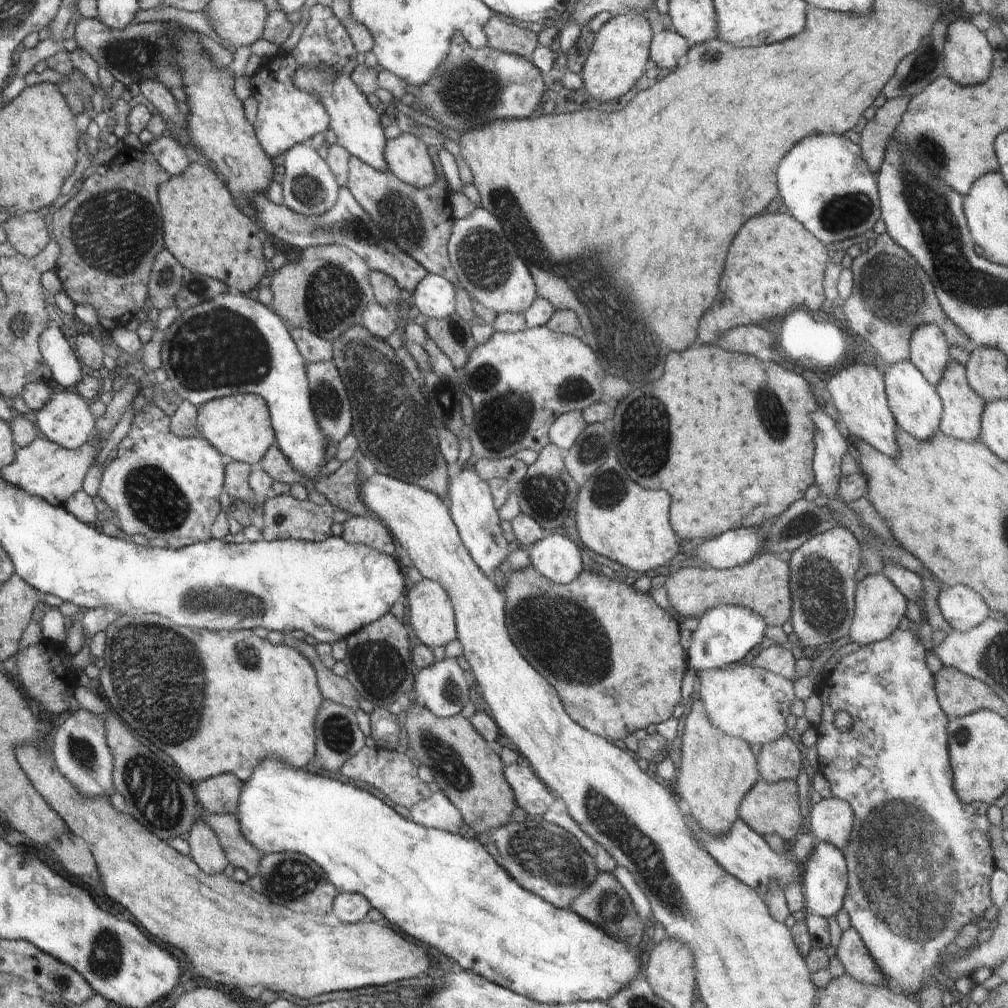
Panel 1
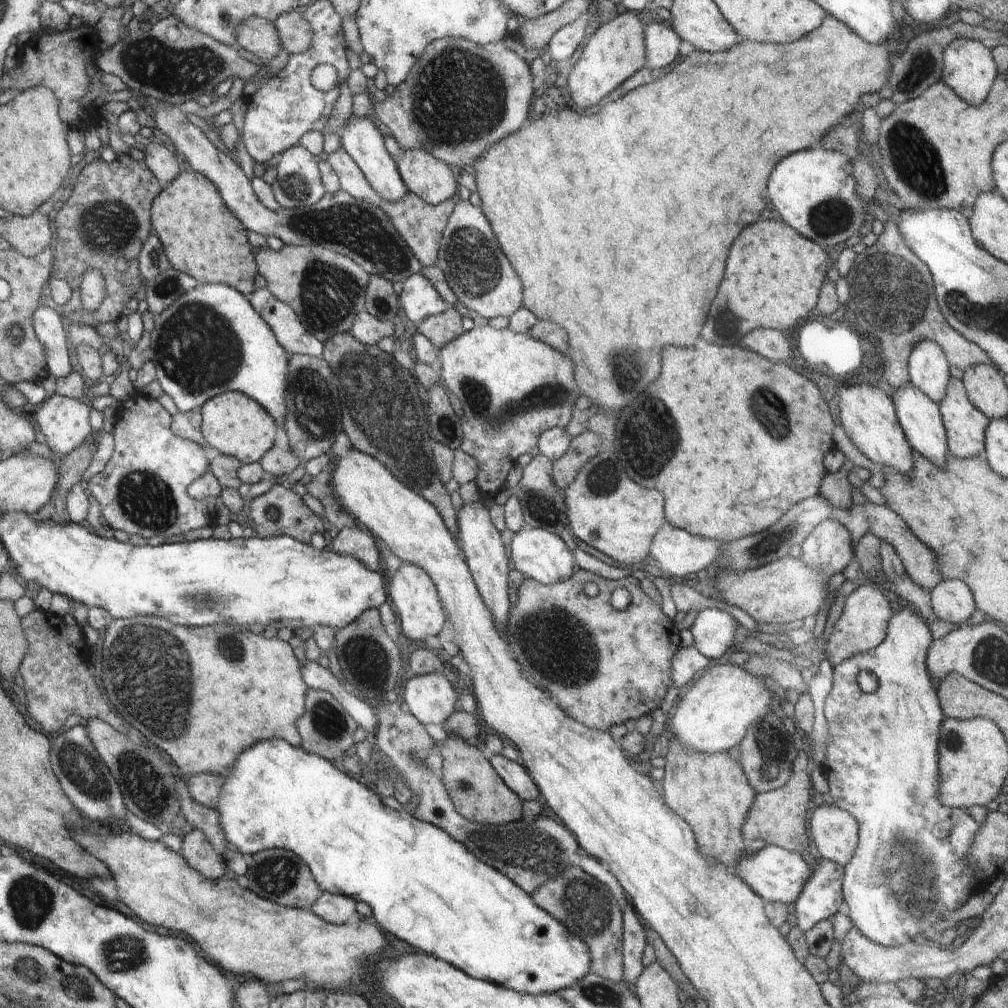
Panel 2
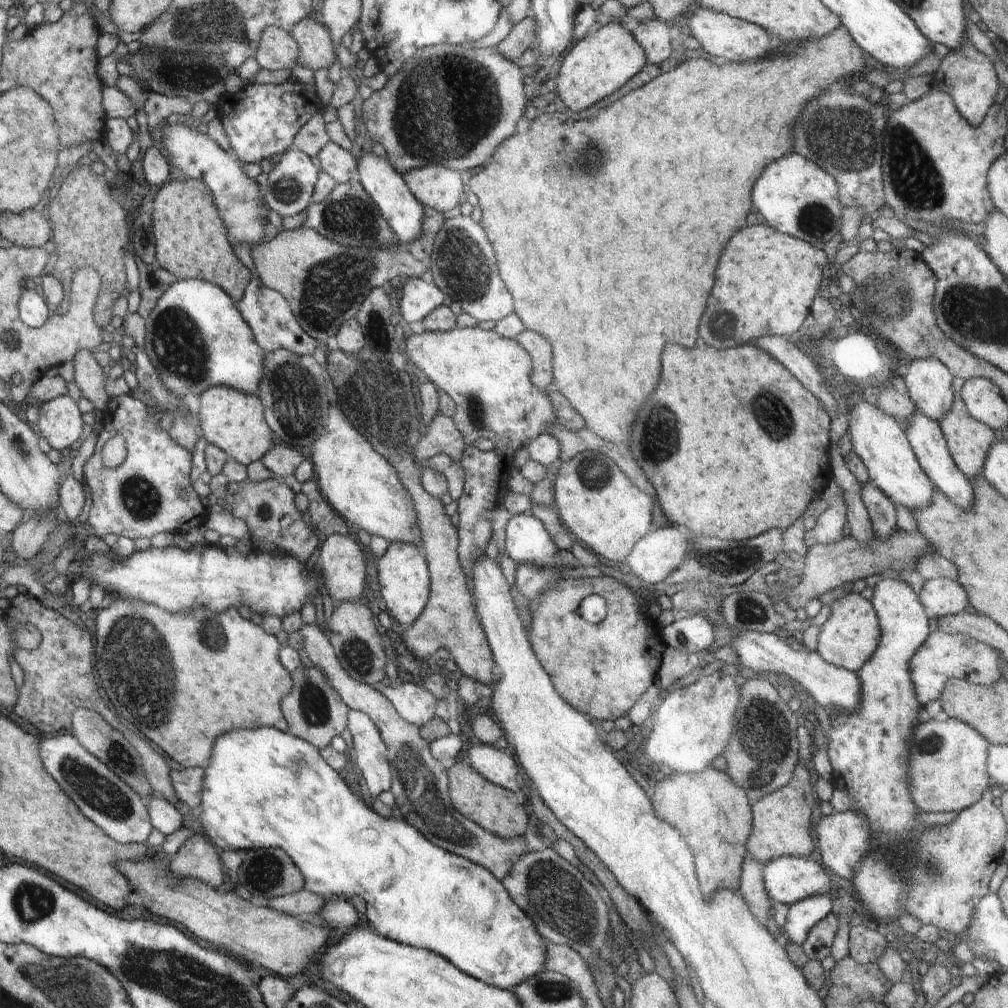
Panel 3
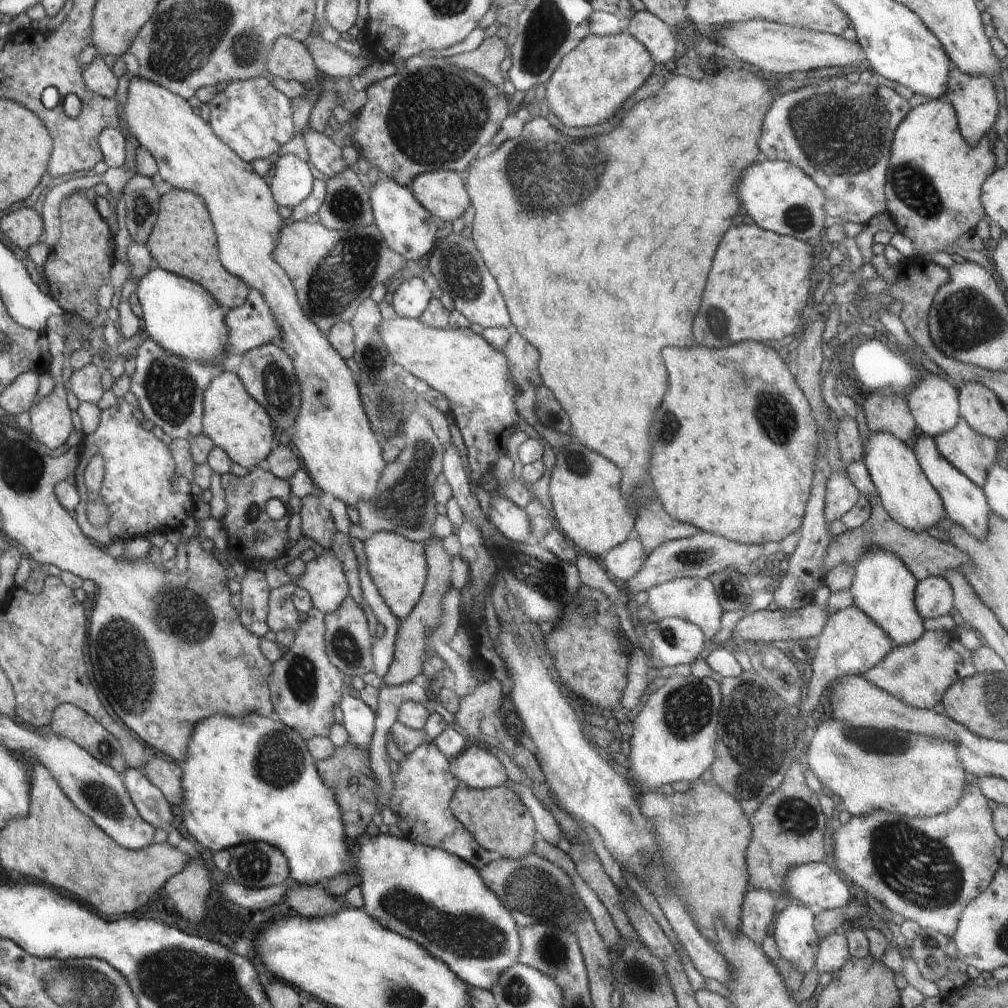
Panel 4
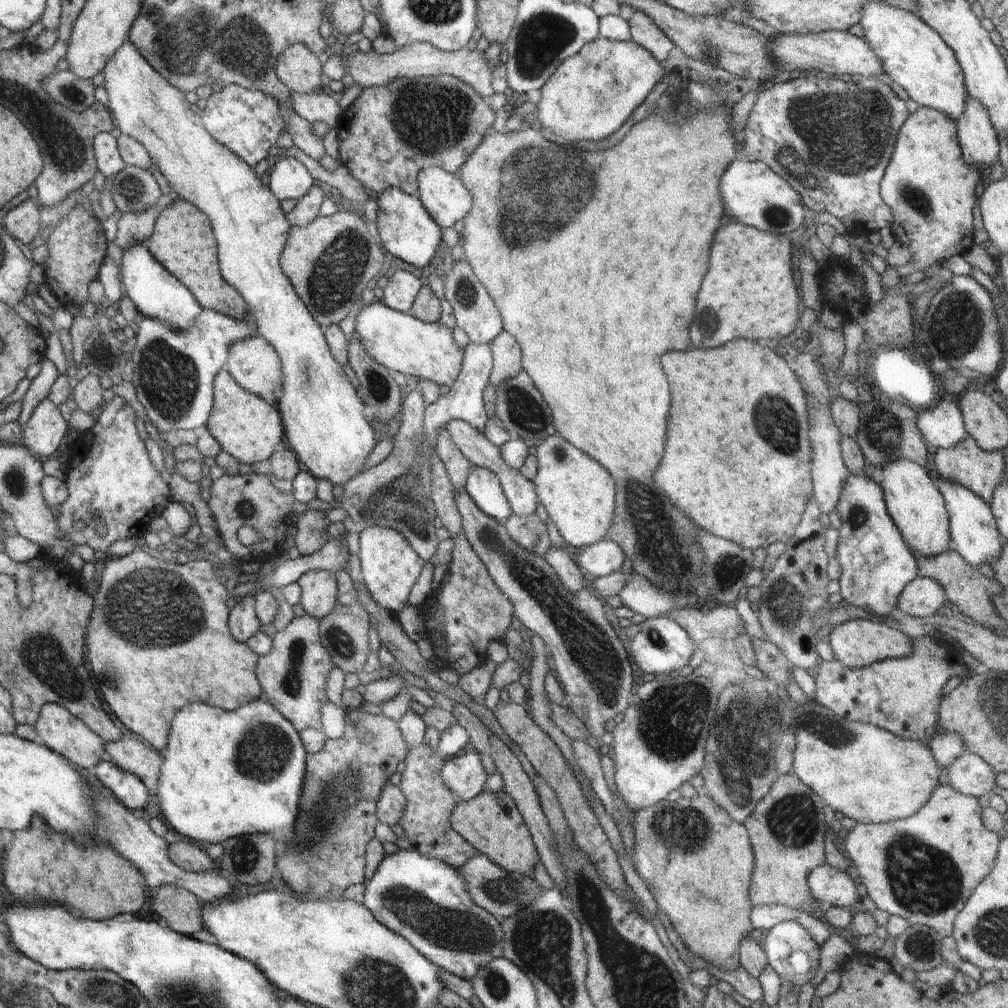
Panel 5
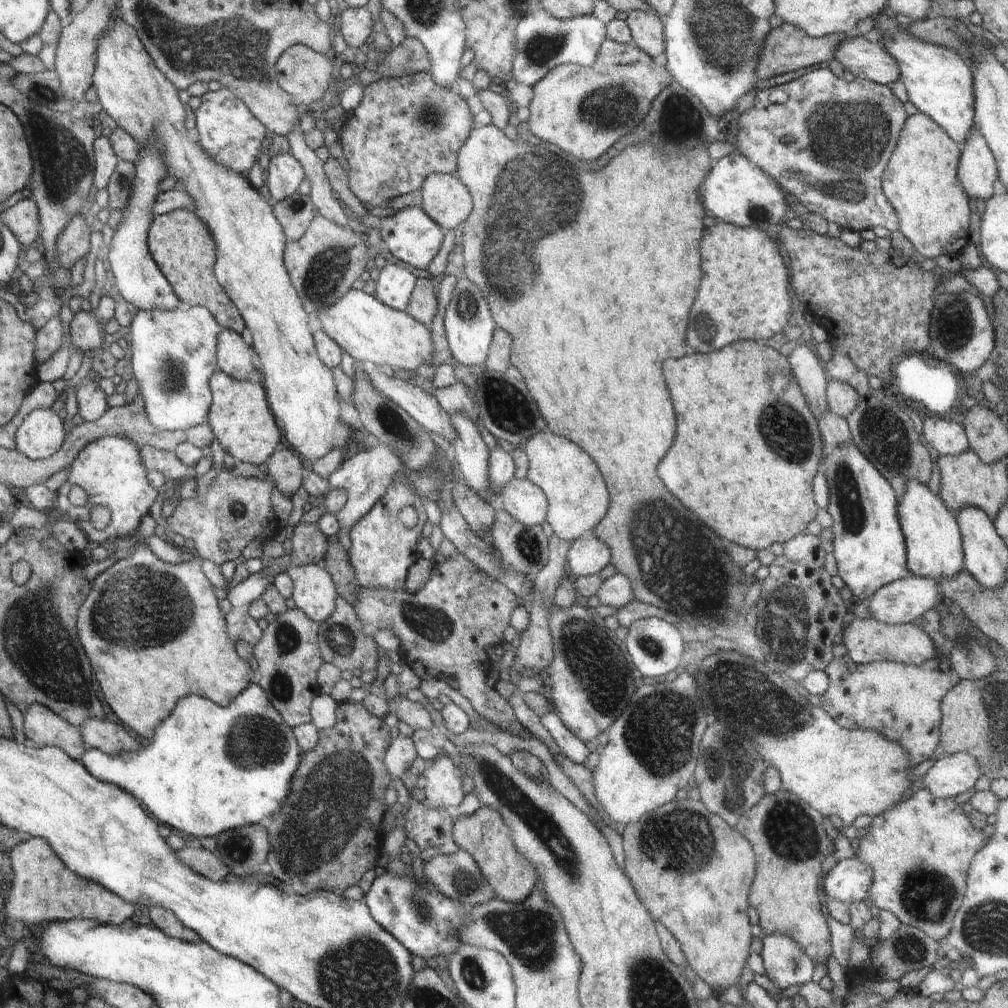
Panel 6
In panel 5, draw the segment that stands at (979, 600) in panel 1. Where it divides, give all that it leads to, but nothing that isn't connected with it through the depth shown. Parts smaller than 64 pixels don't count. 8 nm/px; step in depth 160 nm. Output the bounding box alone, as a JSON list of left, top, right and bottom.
[895,577,946,617]

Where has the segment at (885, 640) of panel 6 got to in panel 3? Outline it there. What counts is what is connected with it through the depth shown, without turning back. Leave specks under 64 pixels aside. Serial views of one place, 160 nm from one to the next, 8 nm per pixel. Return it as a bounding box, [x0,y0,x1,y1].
[817,593,881,672]

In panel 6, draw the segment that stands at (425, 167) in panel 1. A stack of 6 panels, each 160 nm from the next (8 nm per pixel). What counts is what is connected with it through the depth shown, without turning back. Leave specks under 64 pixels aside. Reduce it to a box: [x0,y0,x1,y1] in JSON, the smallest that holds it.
[420,173,474,229]

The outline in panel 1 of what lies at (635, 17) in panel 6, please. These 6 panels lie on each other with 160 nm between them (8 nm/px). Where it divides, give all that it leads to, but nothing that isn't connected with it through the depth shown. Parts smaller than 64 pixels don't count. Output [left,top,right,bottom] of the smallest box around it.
[649,29,688,70]

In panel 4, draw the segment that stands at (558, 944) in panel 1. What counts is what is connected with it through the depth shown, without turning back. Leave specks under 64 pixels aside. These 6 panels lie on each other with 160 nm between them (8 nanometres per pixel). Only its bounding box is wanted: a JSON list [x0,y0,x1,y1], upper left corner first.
[181,714,521,990]

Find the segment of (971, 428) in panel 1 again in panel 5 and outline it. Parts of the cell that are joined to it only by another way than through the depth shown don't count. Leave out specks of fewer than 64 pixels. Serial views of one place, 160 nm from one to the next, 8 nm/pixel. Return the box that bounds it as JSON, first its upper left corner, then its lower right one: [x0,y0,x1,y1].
[934,436,1004,505]

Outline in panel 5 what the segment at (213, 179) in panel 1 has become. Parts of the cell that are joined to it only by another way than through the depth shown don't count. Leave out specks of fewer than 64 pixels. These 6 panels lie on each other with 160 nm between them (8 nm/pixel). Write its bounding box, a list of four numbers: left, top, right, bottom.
[149,196,248,320]

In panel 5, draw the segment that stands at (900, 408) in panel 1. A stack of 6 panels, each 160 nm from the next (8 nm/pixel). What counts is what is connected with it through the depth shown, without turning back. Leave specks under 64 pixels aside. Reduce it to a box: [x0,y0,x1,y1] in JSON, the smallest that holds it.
[937,478,1004,569]

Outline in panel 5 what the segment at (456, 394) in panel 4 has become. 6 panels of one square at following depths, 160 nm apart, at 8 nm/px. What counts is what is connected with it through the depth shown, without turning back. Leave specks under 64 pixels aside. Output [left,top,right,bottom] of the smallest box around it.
[354,302,464,387]

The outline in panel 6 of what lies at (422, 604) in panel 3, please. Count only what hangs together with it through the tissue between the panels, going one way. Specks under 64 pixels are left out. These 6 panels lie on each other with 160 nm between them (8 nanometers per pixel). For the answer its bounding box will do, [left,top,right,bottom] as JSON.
[349,481,427,590]

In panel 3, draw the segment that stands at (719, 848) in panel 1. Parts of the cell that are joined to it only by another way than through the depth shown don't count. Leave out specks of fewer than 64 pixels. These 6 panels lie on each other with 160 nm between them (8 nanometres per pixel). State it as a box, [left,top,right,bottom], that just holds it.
[763,856,830,905]

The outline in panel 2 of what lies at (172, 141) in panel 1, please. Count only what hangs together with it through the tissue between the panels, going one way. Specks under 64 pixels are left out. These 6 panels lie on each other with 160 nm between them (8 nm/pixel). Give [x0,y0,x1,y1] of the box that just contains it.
[144,140,180,187]

